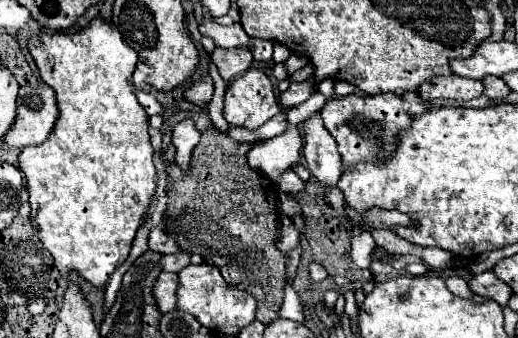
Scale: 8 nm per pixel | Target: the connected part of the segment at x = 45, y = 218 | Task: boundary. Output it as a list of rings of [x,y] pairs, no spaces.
[[[99,18],[75,34],[53,32],[33,36],[29,52],[35,58],[39,76],[55,90],[61,112],[57,128],[53,128],[45,142],[27,146],[19,154],[19,168],[27,178],[33,232],[53,256],[61,276],[75,272],[95,288],[105,288],[115,266],[127,260],[157,186],[149,118],[129,82],[137,64],[137,52],[125,44],[115,26]]]

